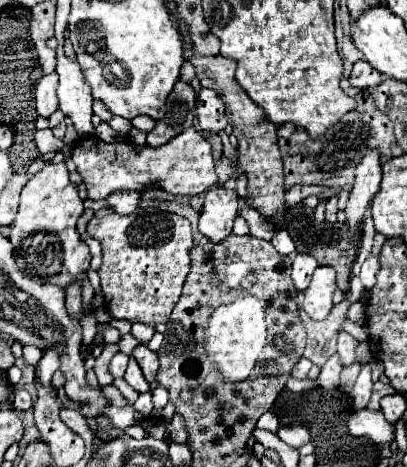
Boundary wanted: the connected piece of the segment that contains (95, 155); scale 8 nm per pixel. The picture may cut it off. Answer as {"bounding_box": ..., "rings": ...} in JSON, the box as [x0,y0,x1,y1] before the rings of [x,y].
{"bounding_box":[71,127,217,201],"rings":[[[189,127],[163,147],[135,147],[131,141],[109,145],[95,137],[85,137],[73,147],[71,159],[87,185],[89,199],[93,201],[103,201],[109,193],[119,189],[143,191],[149,185],[159,185],[171,195],[197,195],[217,183],[211,145],[195,127]]]}

